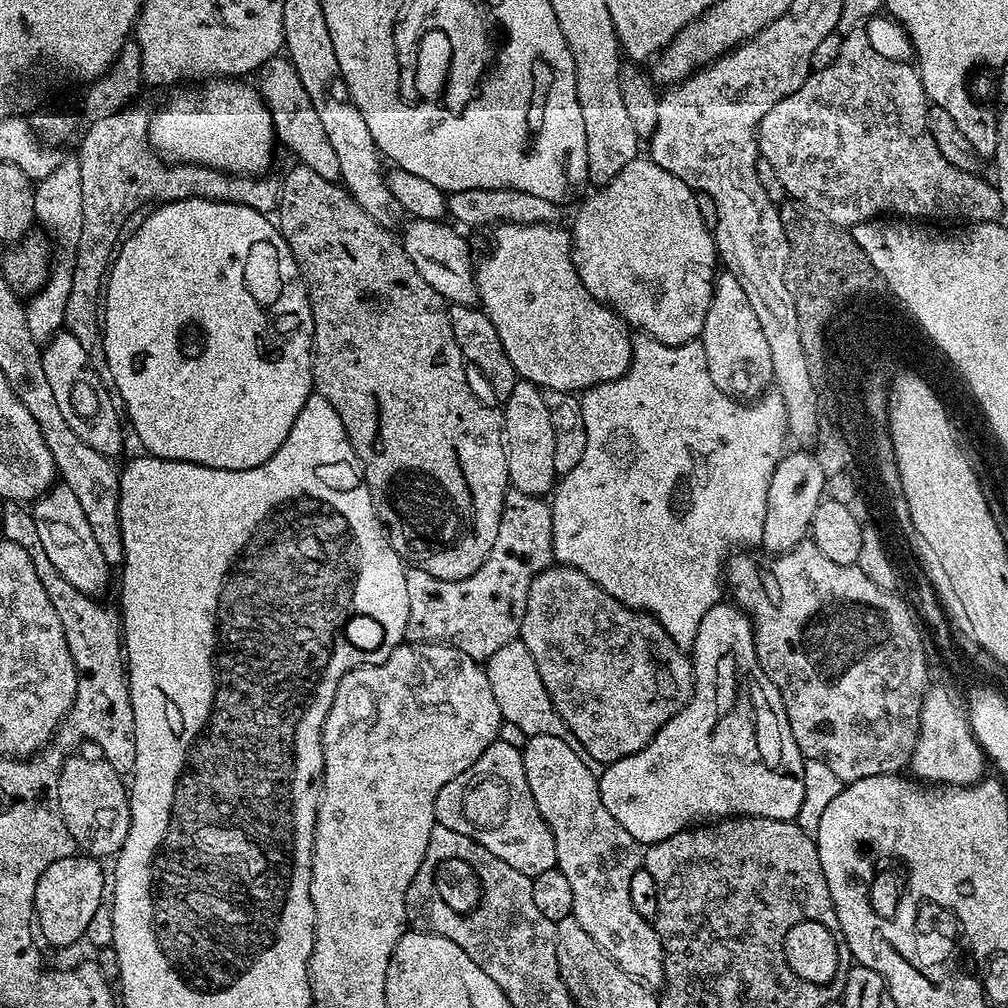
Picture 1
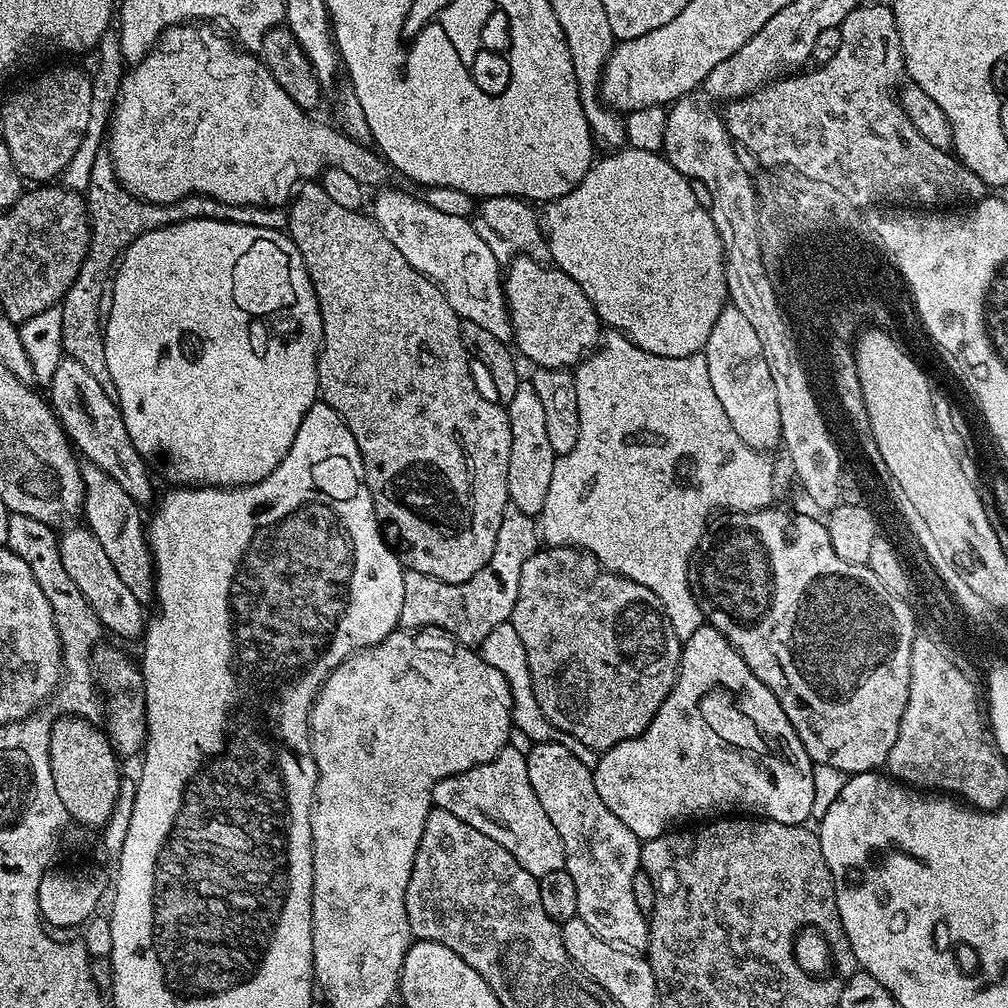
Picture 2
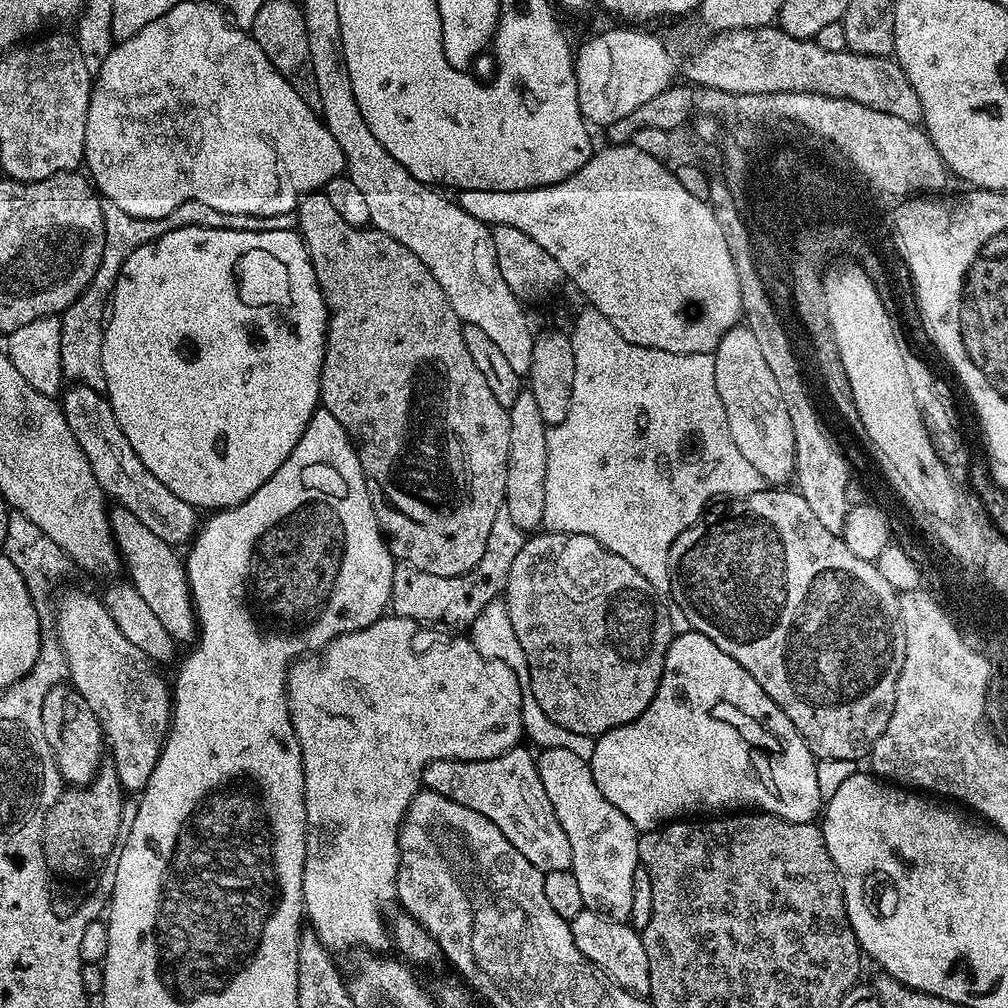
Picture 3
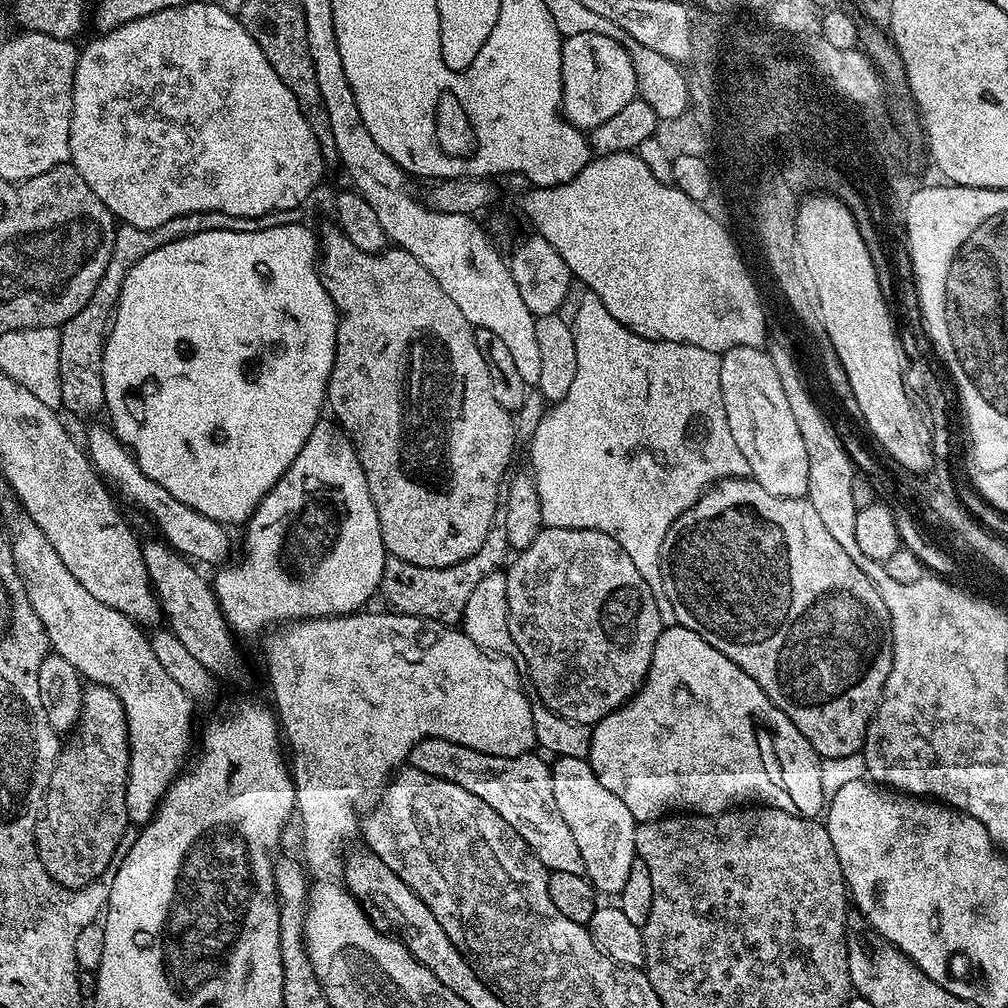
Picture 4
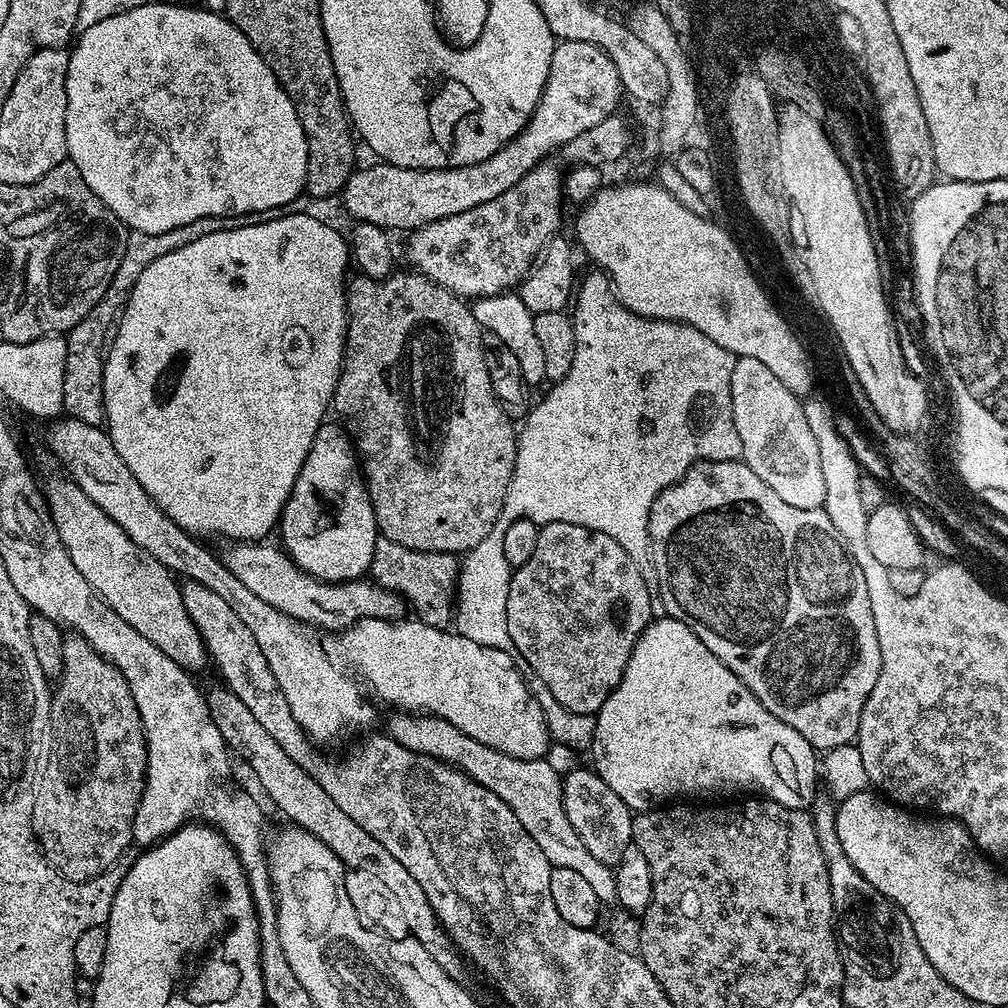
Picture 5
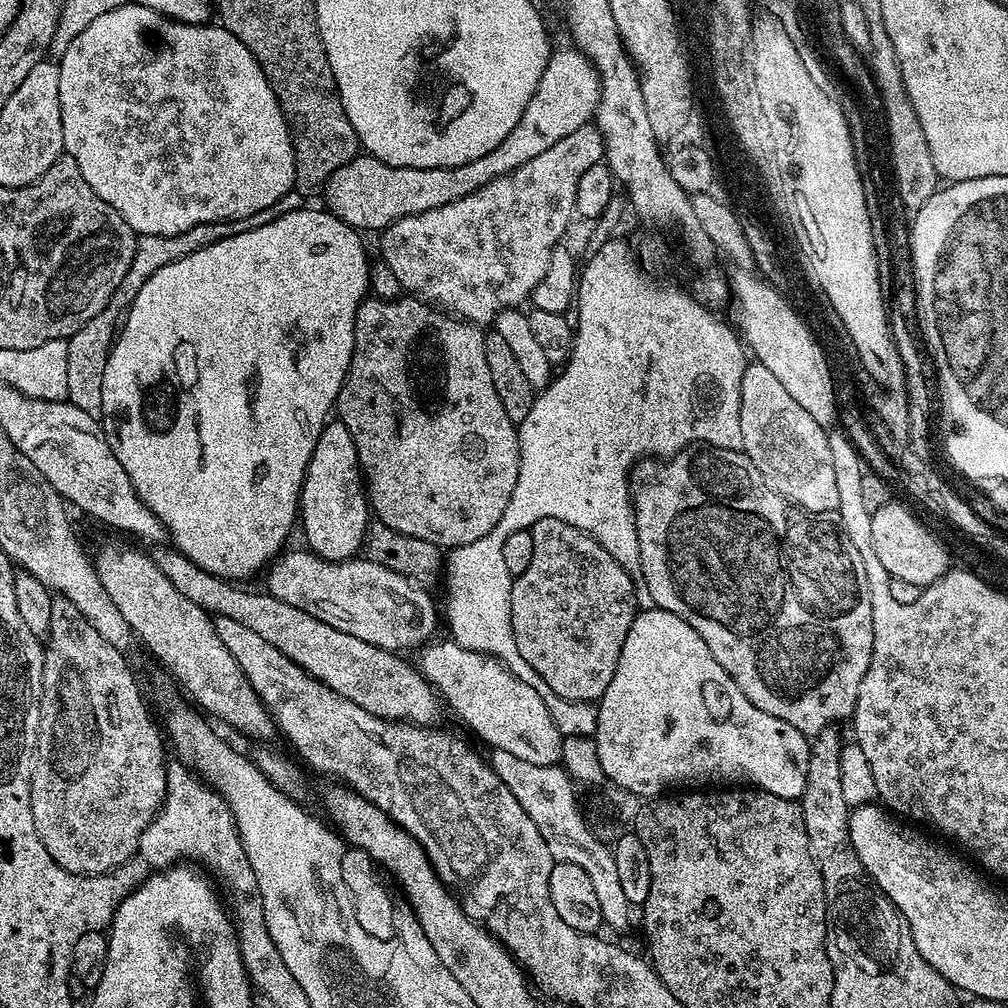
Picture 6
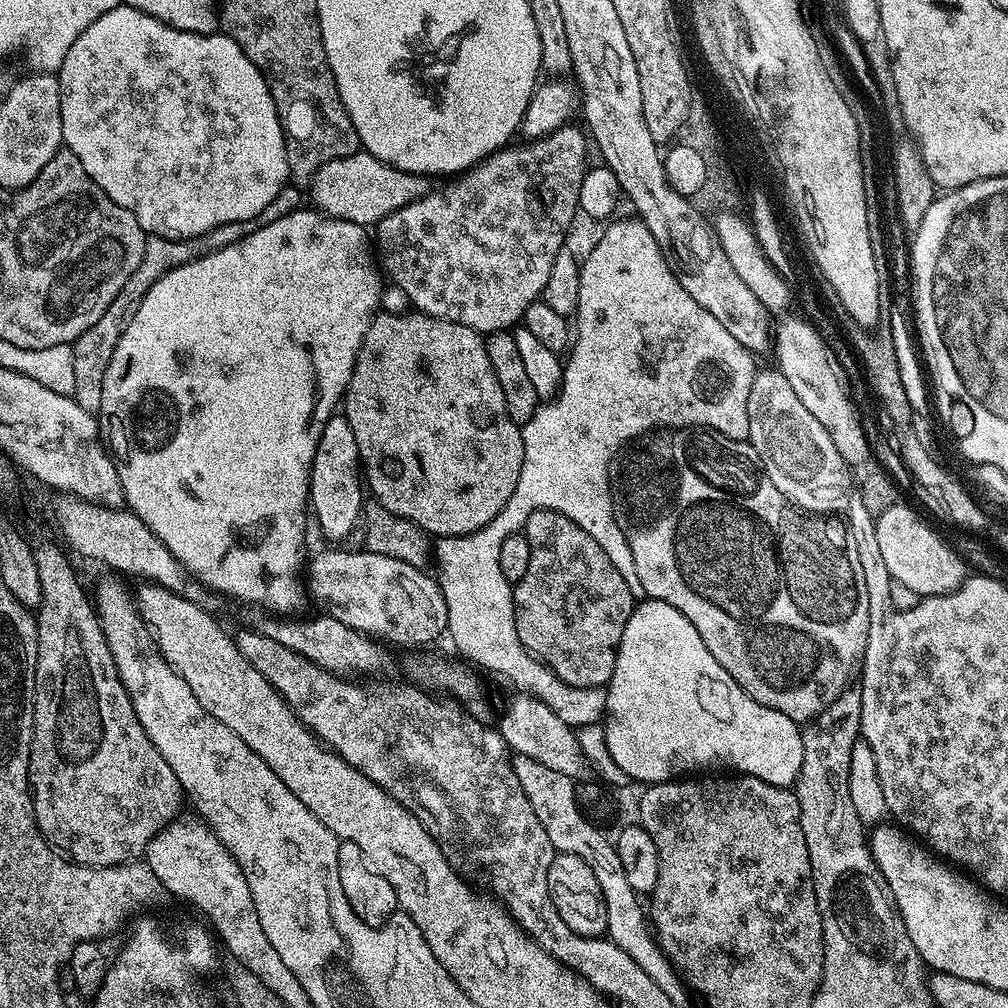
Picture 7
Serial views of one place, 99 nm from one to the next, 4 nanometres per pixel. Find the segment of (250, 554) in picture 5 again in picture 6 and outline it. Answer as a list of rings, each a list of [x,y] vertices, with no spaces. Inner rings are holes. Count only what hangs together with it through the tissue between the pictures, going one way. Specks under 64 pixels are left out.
[[[311,550],[303,551],[285,551],[268,565],[268,595],[288,602],[290,606],[298,606],[298,610],[306,610],[306,614],[326,622],[326,626],[334,626],[334,630],[342,630],[342,634],[354,634],[354,638],[362,638],[362,642],[370,642],[387,652],[400,654],[405,651],[403,648],[419,649],[437,635],[436,604],[427,587],[367,558],[323,560]]]

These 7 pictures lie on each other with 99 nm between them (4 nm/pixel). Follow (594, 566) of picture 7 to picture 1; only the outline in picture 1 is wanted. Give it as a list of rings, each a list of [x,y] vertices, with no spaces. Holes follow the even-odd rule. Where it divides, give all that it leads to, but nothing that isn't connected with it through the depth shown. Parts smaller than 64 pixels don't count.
[[[556,564],[543,568],[532,579],[526,598],[526,614],[522,618],[518,638],[526,646],[526,650],[530,650],[530,658],[534,658],[534,666],[538,666],[538,675],[542,678],[542,686],[546,686],[546,694],[550,694],[551,711],[556,711],[553,713],[572,731],[574,738],[578,738],[578,742],[582,742],[586,754],[590,754],[590,758],[597,760],[602,766],[613,764],[642,750],[652,741],[654,734],[658,734],[658,730],[666,722],[670,722],[670,718],[674,718],[674,714],[678,714],[688,705],[688,699],[692,696],[692,661],[689,653],[672,641],[670,634],[666,634],[666,630],[657,622],[655,616],[634,608],[627,608],[625,604],[618,602],[610,594],[606,594],[606,590],[602,590],[602,586],[598,586],[593,580],[586,578],[586,574],[582,574],[582,570],[574,570],[567,568],[564,564]]]

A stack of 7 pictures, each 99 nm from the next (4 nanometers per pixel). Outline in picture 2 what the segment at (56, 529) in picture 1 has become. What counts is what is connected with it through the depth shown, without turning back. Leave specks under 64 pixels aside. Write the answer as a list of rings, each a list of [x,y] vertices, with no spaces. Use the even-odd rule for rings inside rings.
[[[87,526],[79,527],[65,527],[65,532],[61,531],[58,536],[60,557],[62,566],[66,566],[66,574],[70,574],[74,586],[82,590],[82,598],[90,602],[94,614],[100,619],[101,629],[108,631],[109,628],[114,635],[121,636],[124,640],[132,640],[135,636],[137,639],[146,627],[145,605],[141,604],[138,598],[134,598],[134,594],[130,594],[130,589],[122,583],[122,578],[118,578],[110,557],[106,550],[102,550],[102,542],[94,538]]]

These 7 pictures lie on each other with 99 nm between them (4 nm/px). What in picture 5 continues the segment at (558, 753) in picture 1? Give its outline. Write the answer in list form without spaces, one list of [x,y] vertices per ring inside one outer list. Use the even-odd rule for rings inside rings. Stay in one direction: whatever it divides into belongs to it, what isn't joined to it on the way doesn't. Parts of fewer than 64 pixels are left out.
[[[579,766],[563,777],[564,805],[566,818],[570,818],[570,826],[578,830],[578,838],[598,862],[615,866],[622,858],[622,854],[632,844],[632,809],[602,782],[602,778],[591,767]]]

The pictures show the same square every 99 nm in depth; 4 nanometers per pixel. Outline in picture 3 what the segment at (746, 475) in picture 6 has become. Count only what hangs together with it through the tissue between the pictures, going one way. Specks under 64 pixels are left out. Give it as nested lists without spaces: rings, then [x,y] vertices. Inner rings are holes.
[[[765,490],[763,492],[755,492],[749,496],[742,496],[733,499],[725,506],[721,512],[709,511],[700,517],[696,523],[691,524],[686,530],[682,530],[682,534],[678,534],[678,538],[674,538],[674,542],[670,546],[670,554],[668,555],[668,577],[670,578],[670,599],[671,603],[682,610],[682,614],[686,614],[688,619],[688,627],[691,631],[710,638],[710,642],[714,642],[714,646],[718,646],[718,650],[726,650],[726,654],[730,654],[730,658],[734,658],[734,662],[738,662],[750,674],[750,678],[754,678],[754,682],[758,682],[758,686],[762,686],[762,690],[766,690],[766,694],[772,699],[776,705],[783,710],[786,718],[790,718],[790,722],[794,722],[794,726],[798,730],[798,734],[806,741],[808,748],[812,751],[813,756],[817,760],[825,760],[826,758],[842,758],[843,760],[863,761],[864,756],[867,757],[871,753],[874,742],[882,734],[882,730],[886,730],[886,722],[890,722],[890,714],[894,712],[894,690],[898,682],[898,674],[902,670],[902,662],[904,661],[904,624],[900,621],[900,599],[898,593],[892,589],[890,582],[886,582],[886,578],[882,578],[882,574],[878,574],[875,563],[870,560],[858,558],[858,554],[853,554],[850,546],[846,546],[843,535],[826,530],[826,526],[822,526],[822,522],[818,522],[818,517],[810,511],[810,505],[806,502],[806,498],[800,496],[799,491],[784,492],[788,490]]]

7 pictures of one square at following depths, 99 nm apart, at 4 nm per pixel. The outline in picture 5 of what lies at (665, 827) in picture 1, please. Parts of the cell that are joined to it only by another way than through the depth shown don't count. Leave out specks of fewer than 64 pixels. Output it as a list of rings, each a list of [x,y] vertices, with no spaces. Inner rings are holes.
[[[653,619],[648,629],[638,638],[630,654],[630,662],[626,662],[622,682],[618,682],[618,686],[608,695],[606,702],[602,702],[599,712],[595,713],[595,718],[594,742],[590,749],[591,767],[600,775],[602,782],[606,782],[606,786],[610,786],[610,790],[614,790],[614,794],[618,794],[622,802],[626,802],[626,806],[632,809],[633,813],[651,812],[653,808],[665,802],[675,801],[672,800],[675,796],[704,796],[707,792],[720,792],[723,788],[729,788],[732,792],[744,792],[740,794],[759,794],[782,806],[803,809],[807,809],[818,795],[817,749],[813,748],[810,742],[806,742],[806,738],[802,738],[802,734],[798,734],[794,726],[786,726],[786,722],[774,718],[774,714],[770,714],[770,710],[766,710],[766,706],[762,706],[762,702],[754,698],[752,691],[717,656],[706,650],[706,646],[697,638],[694,630],[690,630],[690,626],[686,626],[681,620]]]

